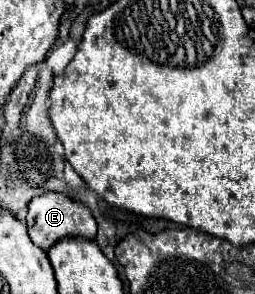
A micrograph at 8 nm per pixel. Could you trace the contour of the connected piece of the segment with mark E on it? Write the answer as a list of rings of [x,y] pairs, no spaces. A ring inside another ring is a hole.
[[[44,194],[44,196],[36,196],[32,198],[32,202],[28,204],[28,234],[30,240],[42,248],[42,250],[50,250],[56,242],[60,242],[62,238],[86,238],[86,240],[94,240],[96,236],[96,220],[90,214],[90,210],[70,198],[66,198],[64,194]]]

